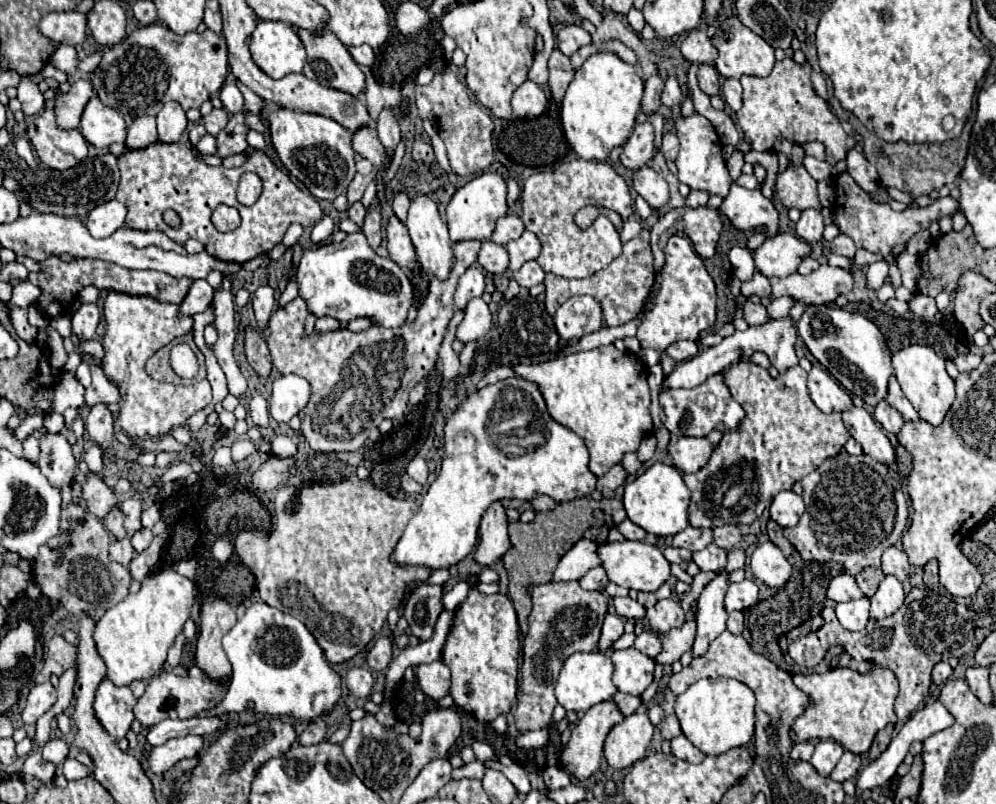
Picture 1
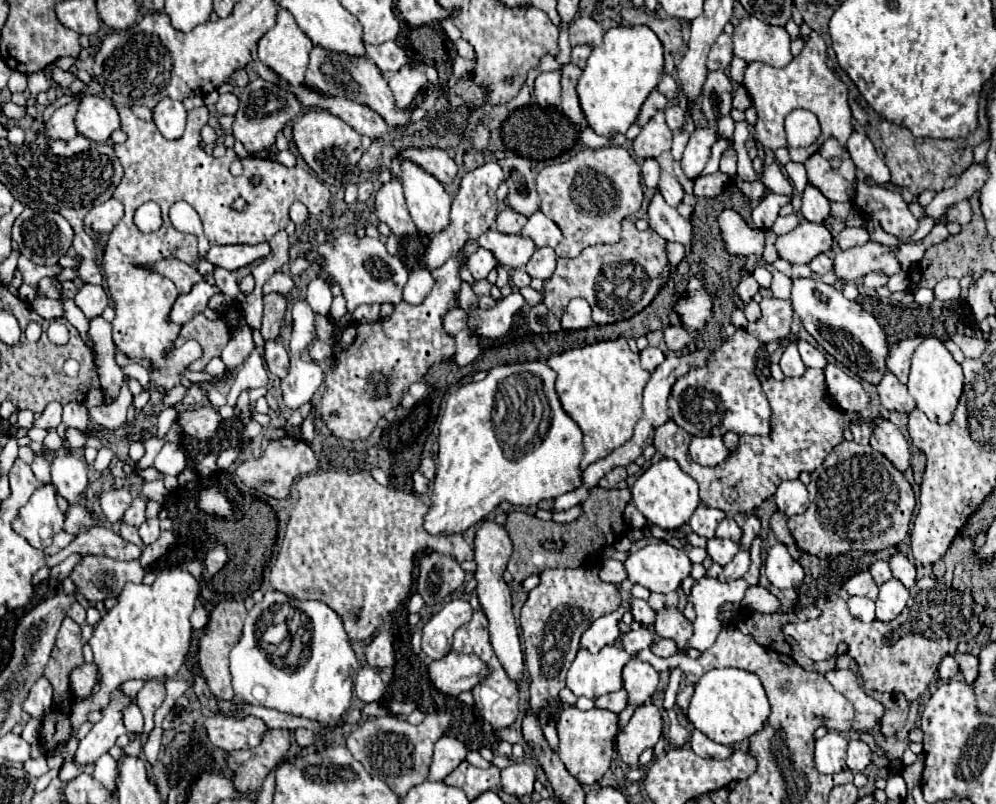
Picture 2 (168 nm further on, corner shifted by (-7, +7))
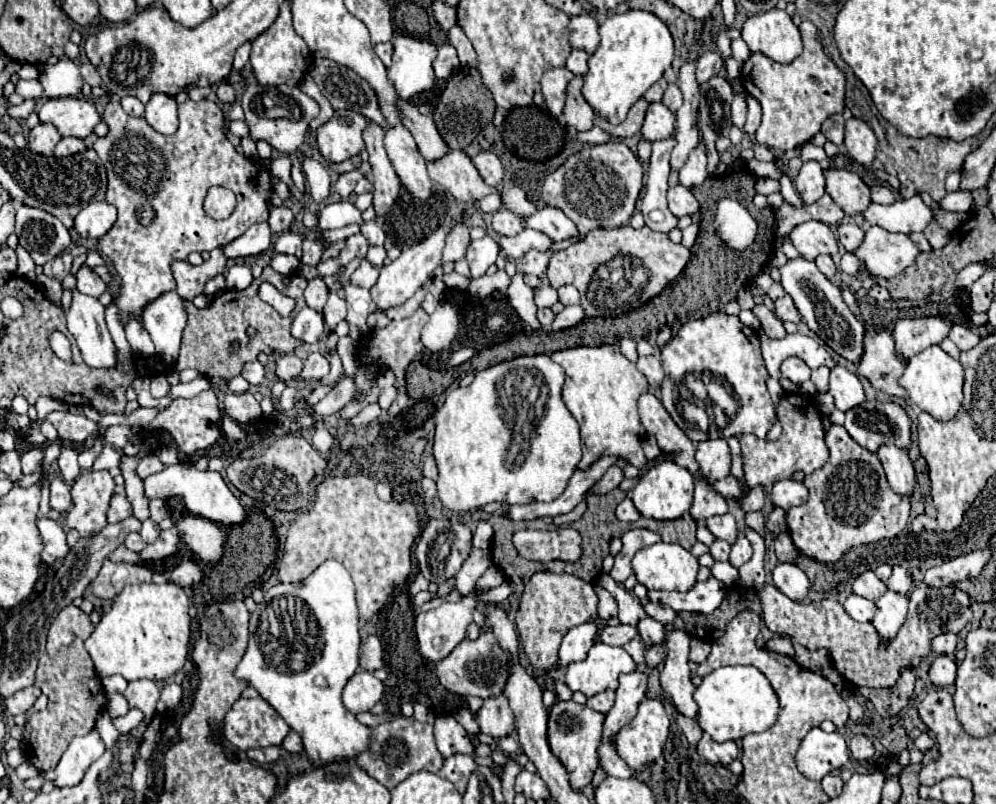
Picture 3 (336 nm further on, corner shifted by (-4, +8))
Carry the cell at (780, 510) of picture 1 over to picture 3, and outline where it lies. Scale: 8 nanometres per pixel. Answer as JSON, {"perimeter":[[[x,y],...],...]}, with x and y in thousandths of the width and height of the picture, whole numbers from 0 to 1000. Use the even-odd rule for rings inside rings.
{"perimeter":[[[789,596],[789,598],[779,598],[777,608],[775,608],[775,626],[779,631],[785,631],[787,636],[807,628],[811,623],[811,608],[807,606],[807,601],[797,598],[797,596]]]}

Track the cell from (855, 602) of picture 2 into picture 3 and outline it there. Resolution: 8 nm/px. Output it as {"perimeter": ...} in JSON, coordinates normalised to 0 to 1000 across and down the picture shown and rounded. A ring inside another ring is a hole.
{"perimeter":[[[857,738],[847,748],[847,757],[857,772],[863,772],[863,775],[876,772],[876,765],[880,760],[876,748],[871,748],[871,745],[863,743],[863,740],[857,740]]]}

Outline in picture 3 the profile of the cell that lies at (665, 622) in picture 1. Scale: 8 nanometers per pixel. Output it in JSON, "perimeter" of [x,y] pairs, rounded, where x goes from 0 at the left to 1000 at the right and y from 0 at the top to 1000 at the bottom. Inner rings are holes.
{"perimeter":[[[687,782],[669,785],[667,800],[671,807],[671,817],[663,837],[663,850],[665,850],[665,857],[675,867],[681,887],[689,892],[699,892],[701,877],[695,869],[697,852],[693,850],[693,832],[691,832],[693,795],[695,792]]]}

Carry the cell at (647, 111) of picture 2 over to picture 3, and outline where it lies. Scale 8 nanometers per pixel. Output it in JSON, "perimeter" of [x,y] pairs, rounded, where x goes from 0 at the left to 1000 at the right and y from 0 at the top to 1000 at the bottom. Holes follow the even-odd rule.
{"perimeter":[[[641,123],[639,131],[633,136],[629,150],[622,153],[622,155],[618,155],[618,158],[614,158],[612,153],[606,153],[606,148],[602,148],[602,146],[598,146],[598,153],[600,153],[604,160],[608,160],[610,165],[614,165],[616,170],[635,170],[635,168],[639,168],[639,165],[643,163],[651,131],[653,131],[653,128],[651,128],[649,123]]]}

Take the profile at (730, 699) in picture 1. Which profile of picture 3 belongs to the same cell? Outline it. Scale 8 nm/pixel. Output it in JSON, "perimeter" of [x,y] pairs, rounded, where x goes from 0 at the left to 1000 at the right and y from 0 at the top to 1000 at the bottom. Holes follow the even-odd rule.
{"perimeter":[[[735,827],[723,830],[709,842],[705,842],[703,854],[697,862],[701,874],[699,897],[719,924],[741,922],[751,912],[769,909],[781,889],[781,869],[775,859],[771,845],[755,827]]]}

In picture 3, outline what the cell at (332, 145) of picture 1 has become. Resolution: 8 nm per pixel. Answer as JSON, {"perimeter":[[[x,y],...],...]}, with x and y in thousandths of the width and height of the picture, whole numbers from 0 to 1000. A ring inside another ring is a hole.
{"perimeter":[[[335,138],[335,146],[317,160],[315,185],[321,188],[321,193],[327,200],[343,203],[343,200],[359,193],[365,185],[365,173],[363,173],[365,158],[367,158],[367,148],[363,143],[357,143],[355,138]]]}

